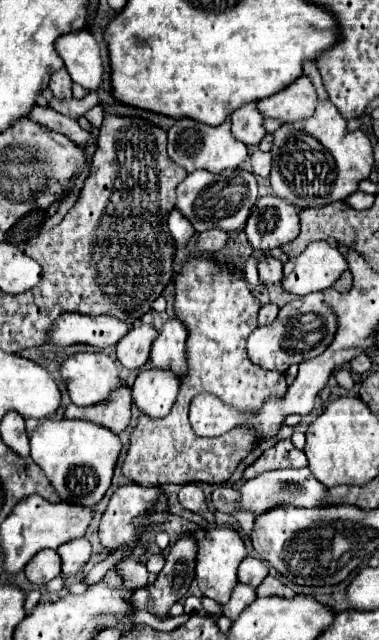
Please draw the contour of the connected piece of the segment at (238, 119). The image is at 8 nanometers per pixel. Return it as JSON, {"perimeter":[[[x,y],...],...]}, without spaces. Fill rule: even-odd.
{"perimeter":[[[246,104],[238,110],[232,112],[232,134],[236,140],[248,144],[258,146],[258,142],[264,138],[266,130],[264,130],[264,118],[258,112],[256,104]]]}

